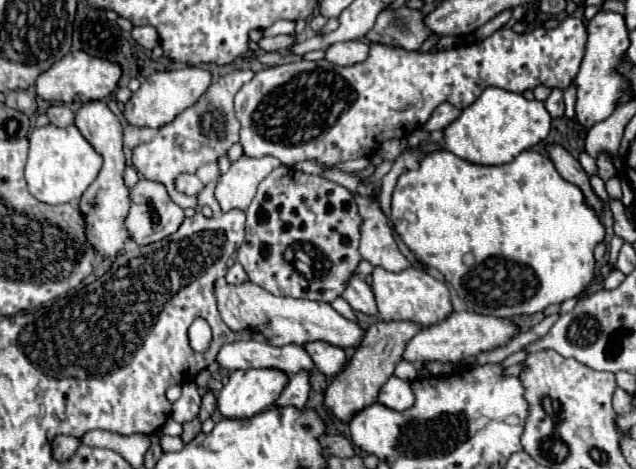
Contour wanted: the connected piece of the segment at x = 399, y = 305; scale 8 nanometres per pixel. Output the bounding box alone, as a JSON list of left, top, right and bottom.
[371,266,453,326]

